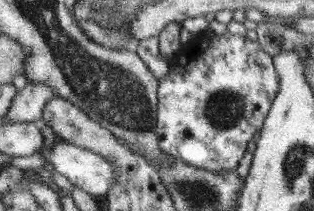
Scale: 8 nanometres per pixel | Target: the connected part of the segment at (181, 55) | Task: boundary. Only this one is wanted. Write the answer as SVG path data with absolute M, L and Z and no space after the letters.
M207 32L200 37L194 36L189 43L184 44L171 62L170 69L169 77L158 80L158 112L155 134L157 134L157 137L159 138L160 148L172 157L175 157L175 159L181 159L185 164L196 169L208 170L209 172L236 170L239 162L245 155L245 152L247 152L249 141L253 139L255 133L261 131L265 117L267 117L273 101L277 96L279 90L279 77L275 70L274 59L269 53L263 51L261 44L251 41L251 39L248 39L247 37L232 35L230 32L226 32L224 35L215 35Z

